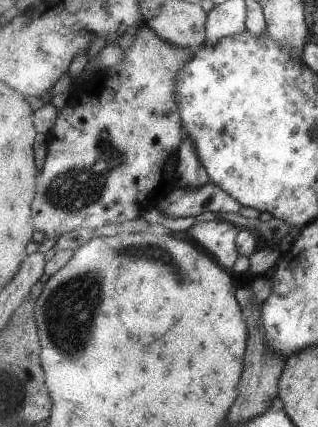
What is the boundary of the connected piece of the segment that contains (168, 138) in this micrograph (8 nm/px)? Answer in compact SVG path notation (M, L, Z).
M142 24L136 30L136 39L132 46L123 52L123 60L110 68L104 68L104 72L94 73L94 76L77 84L76 90L72 93L71 98L62 108L58 109L58 118L56 124L51 130L48 138L48 152L42 170L37 176L37 194L32 204L32 220L34 220L34 232L44 232L46 238L58 238L64 232L72 232L78 228L88 228L93 230L102 228L107 224L120 224L125 220L134 220L136 214L143 214L154 202L160 203L170 192L177 188L177 152L179 151L182 139L182 114L180 106L176 100L176 76L184 68L186 62L190 62L196 54L197 48L178 46L172 42L162 40L154 32L154 29L148 24Z

